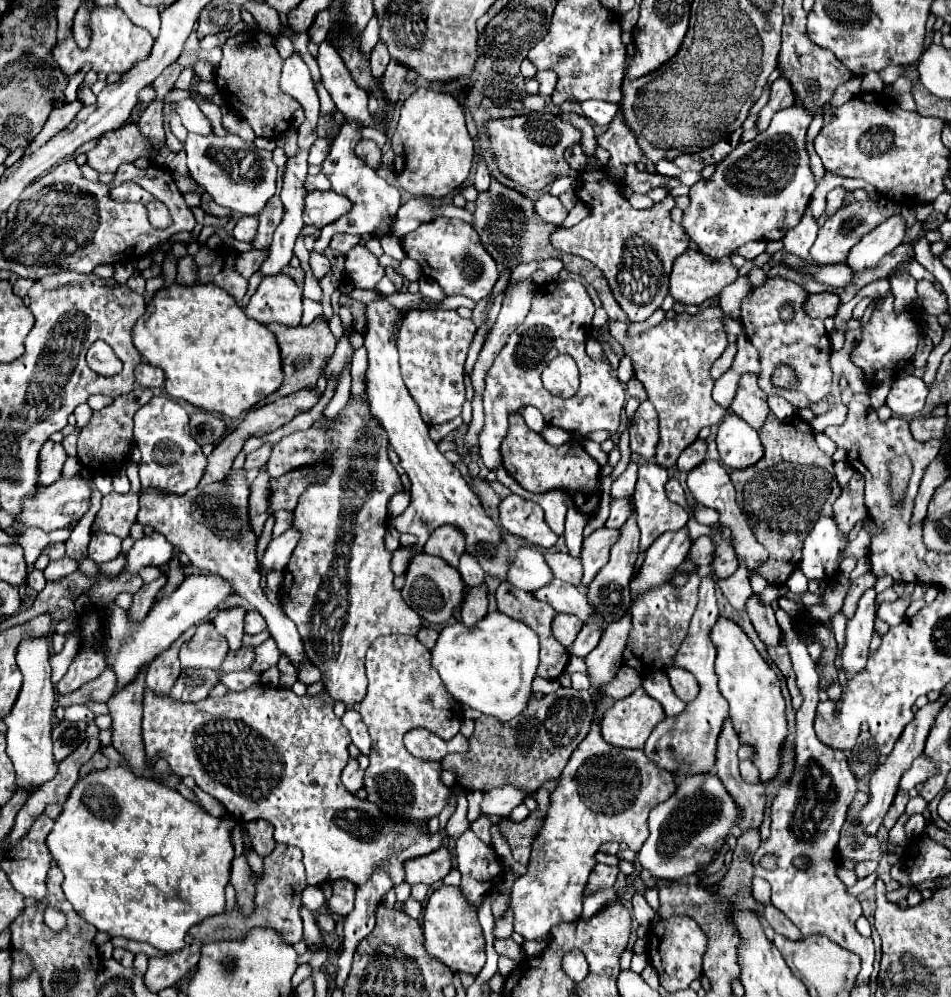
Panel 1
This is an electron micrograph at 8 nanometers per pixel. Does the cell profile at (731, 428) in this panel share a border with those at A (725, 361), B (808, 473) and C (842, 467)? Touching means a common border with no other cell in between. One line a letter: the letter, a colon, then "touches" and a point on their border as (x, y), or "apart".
A: apart
B: touches (758, 459)
C: apart

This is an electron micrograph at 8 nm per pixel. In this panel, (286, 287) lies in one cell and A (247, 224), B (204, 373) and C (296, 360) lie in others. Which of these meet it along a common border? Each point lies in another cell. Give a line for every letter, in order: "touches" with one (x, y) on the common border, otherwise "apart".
A: apart
B: touches (253, 318)
C: touches (282, 324)

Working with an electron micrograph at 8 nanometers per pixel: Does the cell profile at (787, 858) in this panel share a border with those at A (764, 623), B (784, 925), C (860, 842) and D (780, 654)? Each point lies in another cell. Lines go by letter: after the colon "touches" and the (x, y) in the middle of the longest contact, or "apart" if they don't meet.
A: touches (777, 622)
B: touches (788, 918)
C: touches (839, 833)
D: touches (793, 670)

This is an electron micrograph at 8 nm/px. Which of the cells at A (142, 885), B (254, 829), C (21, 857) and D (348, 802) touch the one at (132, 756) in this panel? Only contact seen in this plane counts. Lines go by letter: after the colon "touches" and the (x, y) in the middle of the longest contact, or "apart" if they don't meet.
A: touches (136, 774)
B: apart
C: apart
D: touches (141, 724)

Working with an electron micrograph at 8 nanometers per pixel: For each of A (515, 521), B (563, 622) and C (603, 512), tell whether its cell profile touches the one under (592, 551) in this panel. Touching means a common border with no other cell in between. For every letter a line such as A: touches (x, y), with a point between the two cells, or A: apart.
A: apart
B: apart
C: touches (594, 530)

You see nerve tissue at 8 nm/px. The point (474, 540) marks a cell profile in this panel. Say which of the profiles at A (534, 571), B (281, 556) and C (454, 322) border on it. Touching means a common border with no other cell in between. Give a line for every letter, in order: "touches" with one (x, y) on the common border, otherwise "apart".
A: touches (507, 570)
B: apart
C: touches (402, 377)

